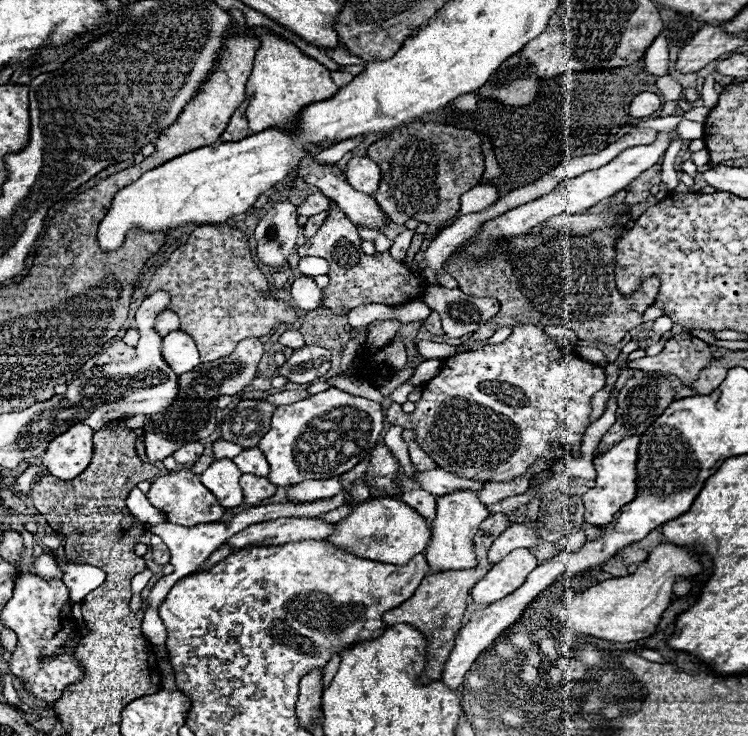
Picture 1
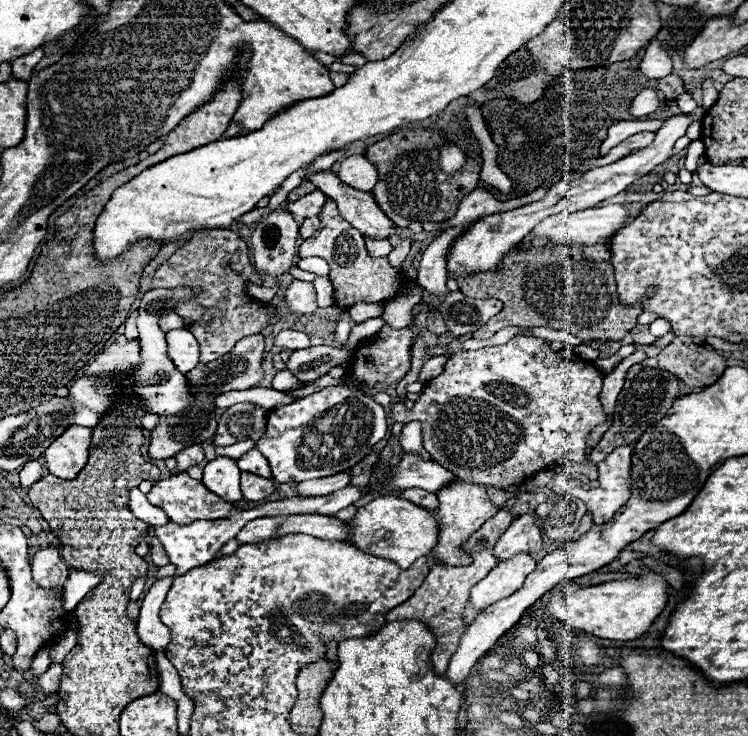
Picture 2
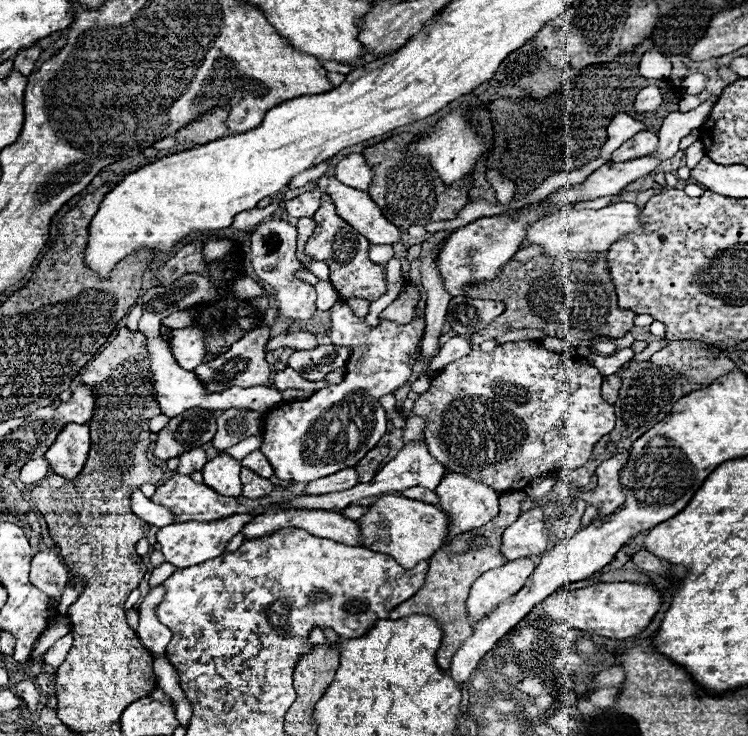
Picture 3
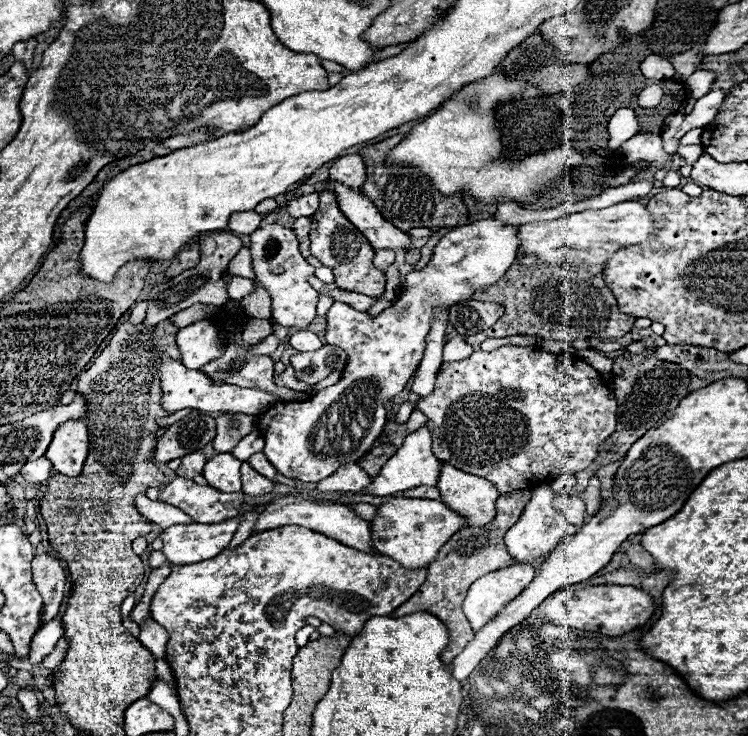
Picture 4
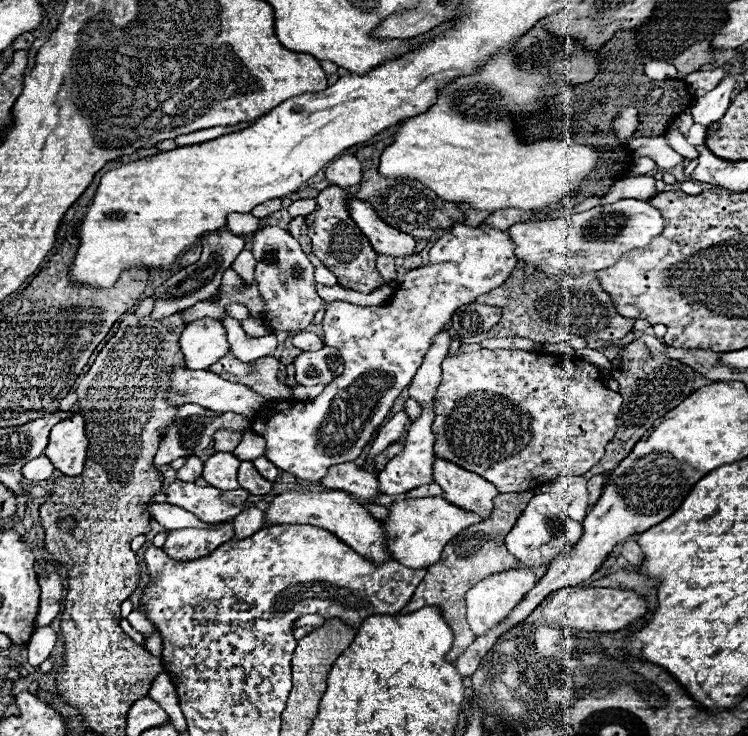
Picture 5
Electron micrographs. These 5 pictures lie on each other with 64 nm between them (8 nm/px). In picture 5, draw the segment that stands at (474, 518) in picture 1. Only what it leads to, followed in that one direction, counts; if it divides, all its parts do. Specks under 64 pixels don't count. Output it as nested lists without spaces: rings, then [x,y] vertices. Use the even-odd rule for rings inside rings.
[[[434,460],[434,482],[442,486],[444,498],[460,508],[468,508],[470,512],[480,512],[482,516],[490,516],[492,512],[492,500],[498,496],[498,490],[484,480],[482,476],[476,476],[474,472],[466,472],[464,468],[444,460]]]

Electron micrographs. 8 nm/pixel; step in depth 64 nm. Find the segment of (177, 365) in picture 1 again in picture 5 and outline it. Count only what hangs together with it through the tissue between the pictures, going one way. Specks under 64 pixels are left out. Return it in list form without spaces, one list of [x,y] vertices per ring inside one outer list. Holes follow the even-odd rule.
[[[200,318],[190,322],[180,336],[180,348],[186,356],[186,368],[208,370],[228,352],[222,320]]]

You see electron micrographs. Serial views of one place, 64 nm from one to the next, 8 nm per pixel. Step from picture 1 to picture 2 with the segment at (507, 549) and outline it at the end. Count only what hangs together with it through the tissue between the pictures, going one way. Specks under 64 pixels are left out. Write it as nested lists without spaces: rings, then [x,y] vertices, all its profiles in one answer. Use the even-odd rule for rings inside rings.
[[[522,514],[518,516],[508,530],[500,536],[500,540],[494,546],[494,556],[498,560],[508,560],[510,556],[516,556],[520,552],[536,554],[544,546],[540,528],[536,526],[536,514]]]

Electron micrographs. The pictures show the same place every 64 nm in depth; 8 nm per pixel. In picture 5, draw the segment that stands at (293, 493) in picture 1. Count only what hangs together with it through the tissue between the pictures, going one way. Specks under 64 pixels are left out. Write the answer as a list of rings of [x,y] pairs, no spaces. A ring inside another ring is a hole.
[[[354,462],[330,466],[328,474],[320,482],[328,490],[346,490],[348,494],[364,500],[374,500],[380,496],[380,486],[376,476],[360,470]]]

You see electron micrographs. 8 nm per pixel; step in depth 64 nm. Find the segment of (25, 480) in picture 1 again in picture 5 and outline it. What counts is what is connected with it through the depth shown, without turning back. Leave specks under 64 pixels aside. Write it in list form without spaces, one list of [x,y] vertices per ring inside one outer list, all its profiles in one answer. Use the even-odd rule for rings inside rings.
[[[38,456],[38,458],[30,460],[28,464],[24,464],[24,468],[22,468],[22,476],[28,482],[44,482],[52,476],[52,472],[54,472],[54,466],[46,456]]]

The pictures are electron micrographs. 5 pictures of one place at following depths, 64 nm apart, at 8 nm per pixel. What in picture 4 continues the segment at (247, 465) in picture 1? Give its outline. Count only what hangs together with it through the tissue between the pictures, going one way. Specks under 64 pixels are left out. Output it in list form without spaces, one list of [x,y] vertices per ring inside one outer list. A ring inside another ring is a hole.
[[[256,454],[256,456],[252,456],[252,460],[248,460],[248,462],[252,464],[252,468],[254,468],[258,474],[266,476],[268,480],[272,480],[272,478],[276,476],[276,468],[272,468],[272,464],[268,462],[268,458],[266,458],[264,454]]]

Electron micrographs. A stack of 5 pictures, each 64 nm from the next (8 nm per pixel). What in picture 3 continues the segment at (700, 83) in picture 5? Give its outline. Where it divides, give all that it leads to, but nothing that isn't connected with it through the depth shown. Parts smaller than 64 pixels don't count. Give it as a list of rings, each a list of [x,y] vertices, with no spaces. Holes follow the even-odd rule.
[[[690,74],[688,78],[684,78],[682,80],[682,92],[684,94],[692,94],[692,96],[698,96],[702,90],[704,90],[704,86],[706,86],[706,76],[704,74]]]

